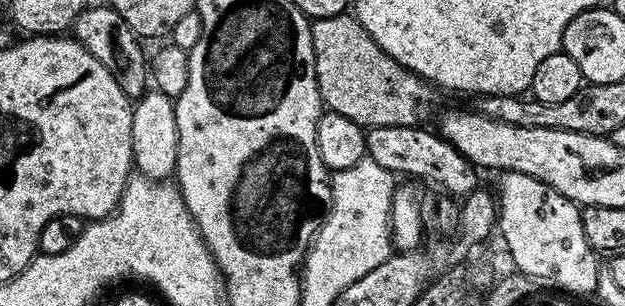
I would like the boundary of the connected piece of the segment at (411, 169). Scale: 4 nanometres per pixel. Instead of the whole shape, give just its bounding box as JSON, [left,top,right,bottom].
[366,126,477,198]

